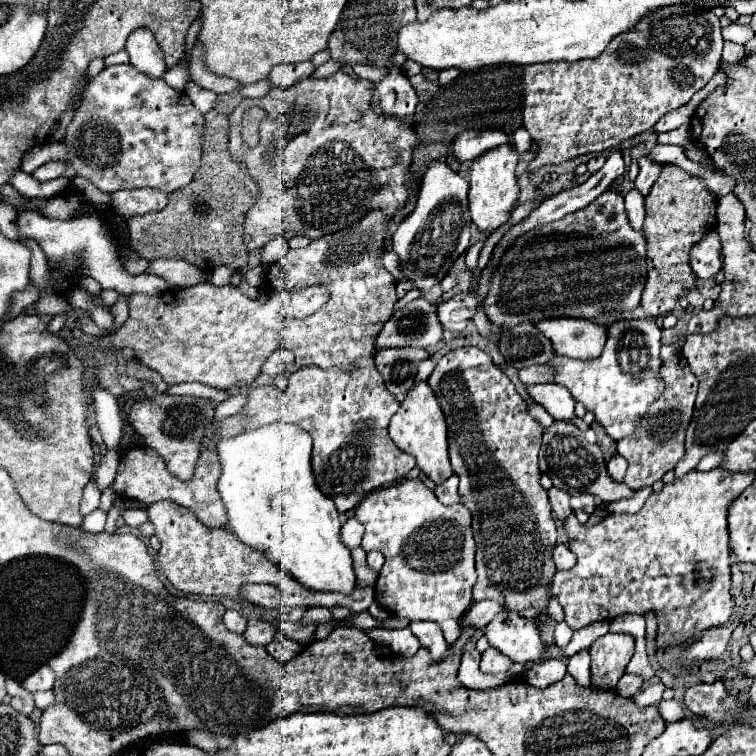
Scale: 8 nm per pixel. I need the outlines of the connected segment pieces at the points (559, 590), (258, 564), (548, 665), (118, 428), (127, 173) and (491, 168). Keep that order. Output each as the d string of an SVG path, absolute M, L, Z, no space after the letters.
M712 469L708 473L690 471L682 479L664 485L662 491L652 493L634 515L608 515L592 527L578 523L576 515L568 517L564 521L564 531L568 535L568 547L578 557L578 563L568 571L556 571L552 595L562 605L570 629L578 631L596 621L610 621L624 611L638 615L654 613L658 619L656 649L668 649L696 639L700 631L728 623L734 613L734 601L730 597L728 505L752 481L752 473L730 473L726 469Z
M158 501L148 507L148 519L156 527L156 537L162 541L162 555L158 555L158 565L166 579L180 591L192 593L192 595L216 595L216 597L228 597L234 601L240 601L244 605L250 605L242 593L240 587L248 583L270 583L282 593L282 605L298 607L298 605L320 605L320 607L346 607L352 613L362 613L374 603L374 589L366 587L360 589L354 587L352 595L340 595L340 593L314 593L304 589L300 583L294 583L290 575L286 575L280 567L276 567L272 561L268 561L262 553L254 551L252 547L244 545L232 531L226 529L212 529L206 527L196 519L192 511L186 507L180 507L172 501Z
M542 659L540 663L530 663L524 679L532 687L548 687L552 683L558 683L566 675L566 663L558 659Z
M94 385L92 387L92 403L94 403L96 421L98 421L104 445L116 447L122 437L122 419L120 419L116 397L110 395L106 389L102 389L100 385Z
M130 63L106 67L92 77L84 91L84 99L64 135L64 145L68 149L74 173L86 177L106 193L142 187L172 193L188 185L202 161L202 141L204 115L192 105L190 97L166 85L164 79L152 79L140 73Z
M500 145L496 149L480 155L478 159L474 159L474 163L470 167L470 195L468 195L470 197L470 215L472 215L472 223L484 235L490 235L496 229L500 229L502 225L506 225L510 221L512 211L516 209L518 195L520 195L520 185L518 185L516 173L514 173L516 161L518 161L518 153L510 145Z

